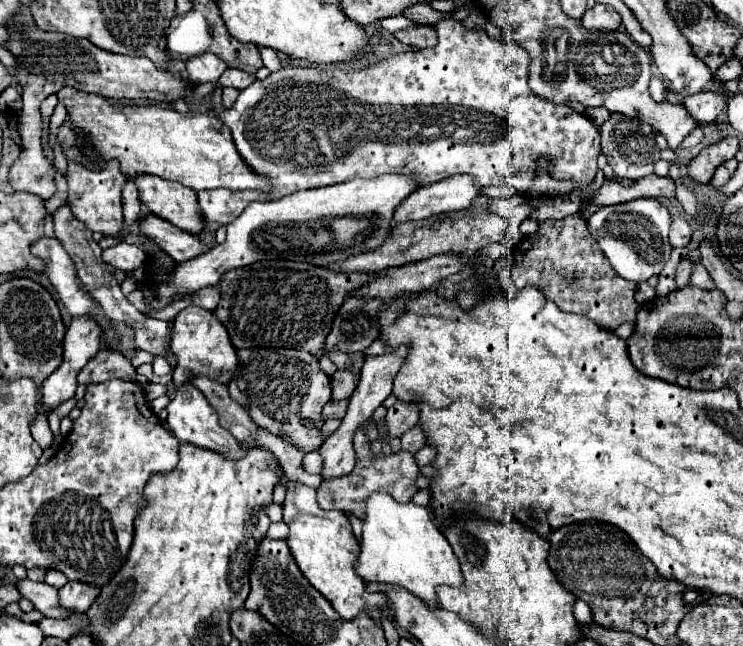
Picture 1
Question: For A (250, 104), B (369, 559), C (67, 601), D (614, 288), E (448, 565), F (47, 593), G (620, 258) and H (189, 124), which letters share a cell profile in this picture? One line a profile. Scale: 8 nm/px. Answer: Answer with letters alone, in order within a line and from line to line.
A
B E
C
D
F
G
H

